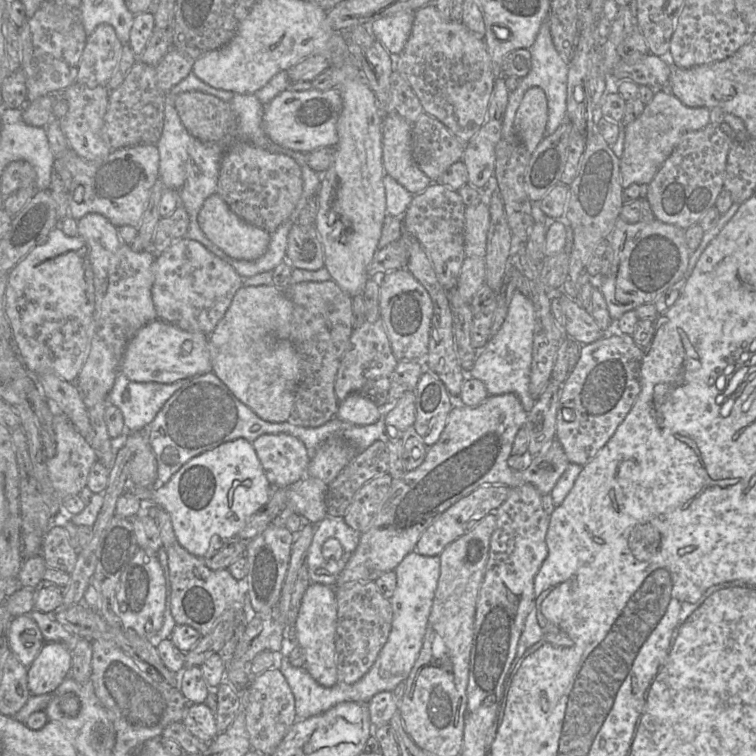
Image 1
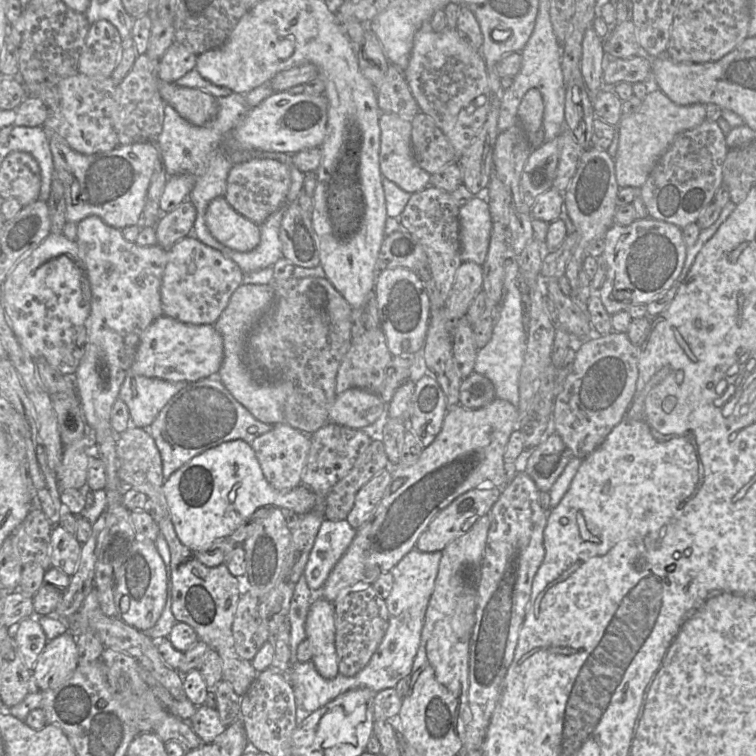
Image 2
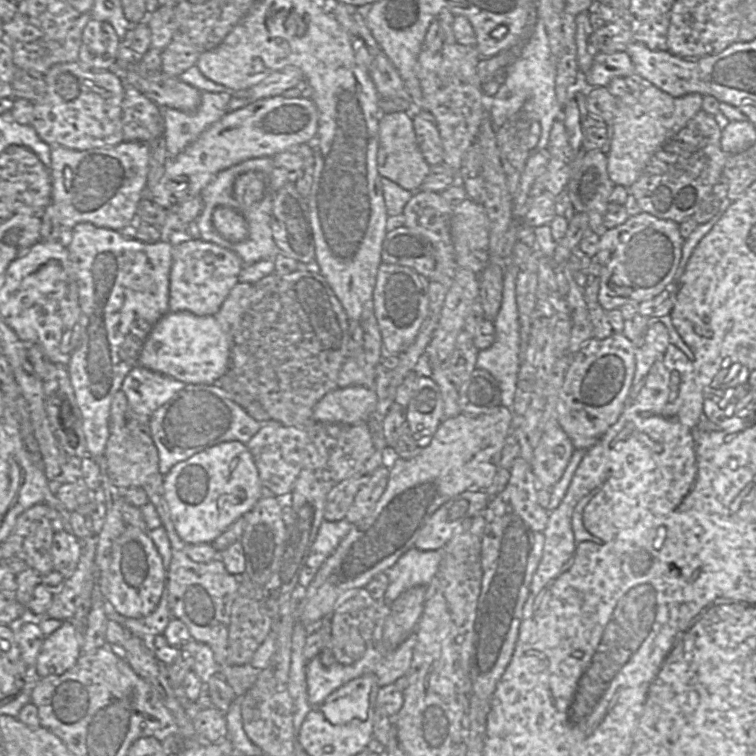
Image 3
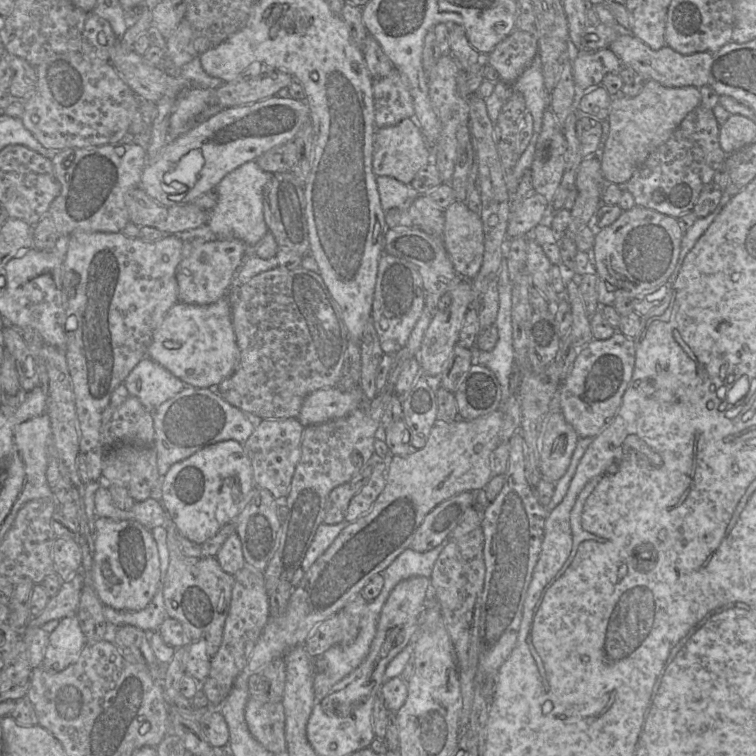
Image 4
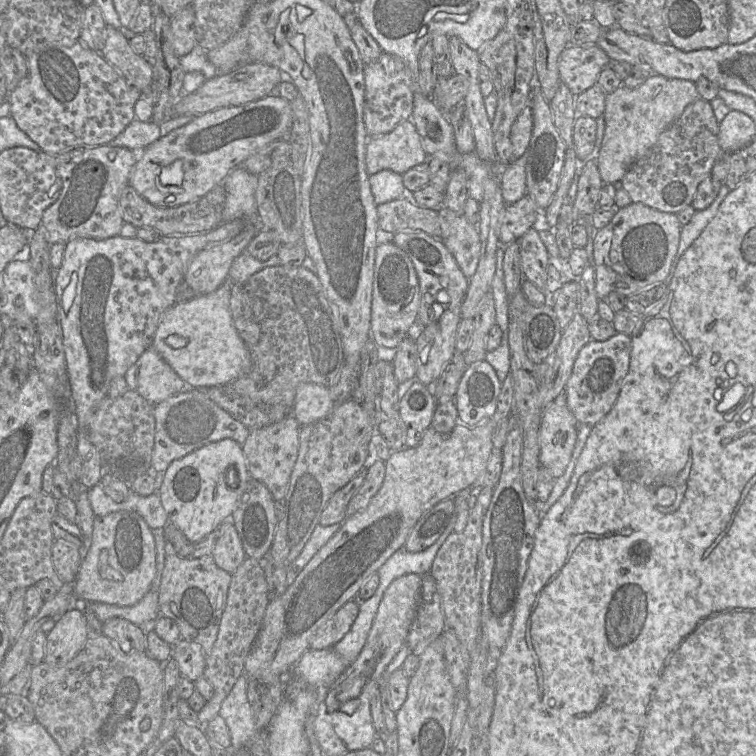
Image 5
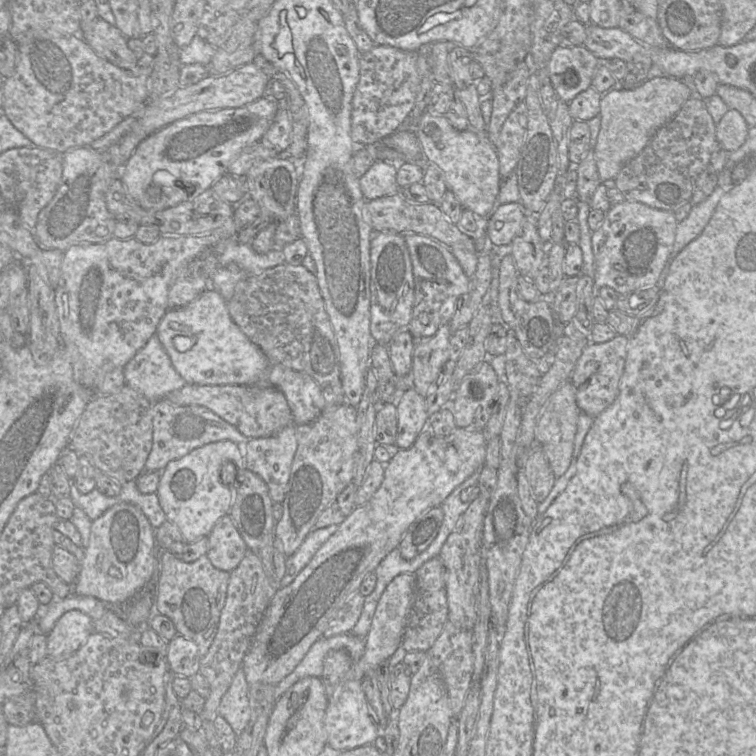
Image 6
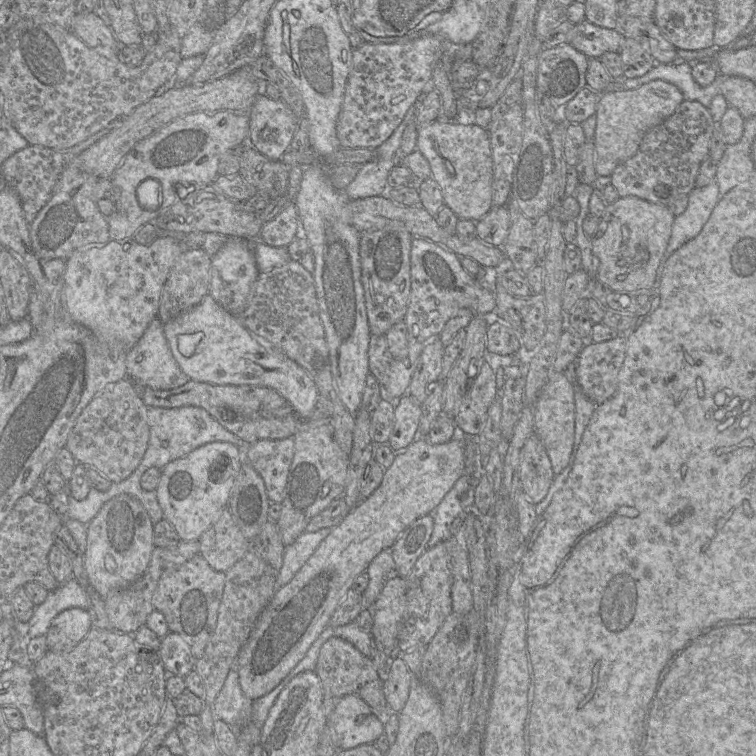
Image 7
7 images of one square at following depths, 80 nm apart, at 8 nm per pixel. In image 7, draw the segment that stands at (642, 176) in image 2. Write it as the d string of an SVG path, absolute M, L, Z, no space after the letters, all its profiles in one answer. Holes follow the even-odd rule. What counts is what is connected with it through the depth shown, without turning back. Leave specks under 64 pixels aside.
M653 80L632 90L602 93L597 104L594 137L597 175L611 176L619 164L637 152L646 132L669 118L683 101L681 91L664 80Z

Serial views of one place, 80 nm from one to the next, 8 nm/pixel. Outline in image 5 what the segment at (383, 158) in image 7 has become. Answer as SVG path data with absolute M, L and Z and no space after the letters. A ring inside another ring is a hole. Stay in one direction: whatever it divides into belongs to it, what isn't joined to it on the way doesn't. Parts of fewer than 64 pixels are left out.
M381 170L370 175L369 183L377 205L400 198L412 200L412 192L404 187L402 175L394 171Z

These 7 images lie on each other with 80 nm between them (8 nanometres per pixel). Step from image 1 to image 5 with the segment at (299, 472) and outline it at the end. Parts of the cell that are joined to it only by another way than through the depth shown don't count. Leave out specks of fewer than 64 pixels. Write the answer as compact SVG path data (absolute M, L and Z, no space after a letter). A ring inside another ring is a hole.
M289 414L279 422L250 431L242 445L251 477L262 482L275 501L283 501L285 498L290 476L298 457L300 428L301 425L296 418Z

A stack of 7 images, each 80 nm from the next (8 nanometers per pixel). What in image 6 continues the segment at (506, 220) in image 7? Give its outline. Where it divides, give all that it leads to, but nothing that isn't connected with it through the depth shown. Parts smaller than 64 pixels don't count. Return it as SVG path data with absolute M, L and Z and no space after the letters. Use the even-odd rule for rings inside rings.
M521 202L507 203L507 204L497 204L494 208L492 214L485 220L485 235L488 239L488 243L496 247L508 247L513 239L520 234L522 227L522 221L526 216L536 216L530 215Z

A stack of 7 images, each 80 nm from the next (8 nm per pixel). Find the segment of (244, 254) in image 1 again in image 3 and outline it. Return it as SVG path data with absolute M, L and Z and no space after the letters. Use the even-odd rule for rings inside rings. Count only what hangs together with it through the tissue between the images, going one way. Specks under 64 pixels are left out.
M216 207L212 213L212 224L221 236L232 243L244 241L249 235L246 219L230 207Z

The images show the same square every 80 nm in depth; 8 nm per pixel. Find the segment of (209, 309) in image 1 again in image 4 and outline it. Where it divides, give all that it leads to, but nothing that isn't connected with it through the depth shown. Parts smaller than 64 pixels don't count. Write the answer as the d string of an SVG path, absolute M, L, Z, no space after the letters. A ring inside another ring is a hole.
M240 239L190 241L187 252L176 267L178 302L209 305L218 301L229 291L247 254L248 247Z

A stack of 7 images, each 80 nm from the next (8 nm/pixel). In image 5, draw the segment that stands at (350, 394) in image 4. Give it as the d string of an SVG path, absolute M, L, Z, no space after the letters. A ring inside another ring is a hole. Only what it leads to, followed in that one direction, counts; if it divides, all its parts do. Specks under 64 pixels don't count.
M301 383L296 390L292 415L301 426L306 426L326 417L335 405L328 387Z

